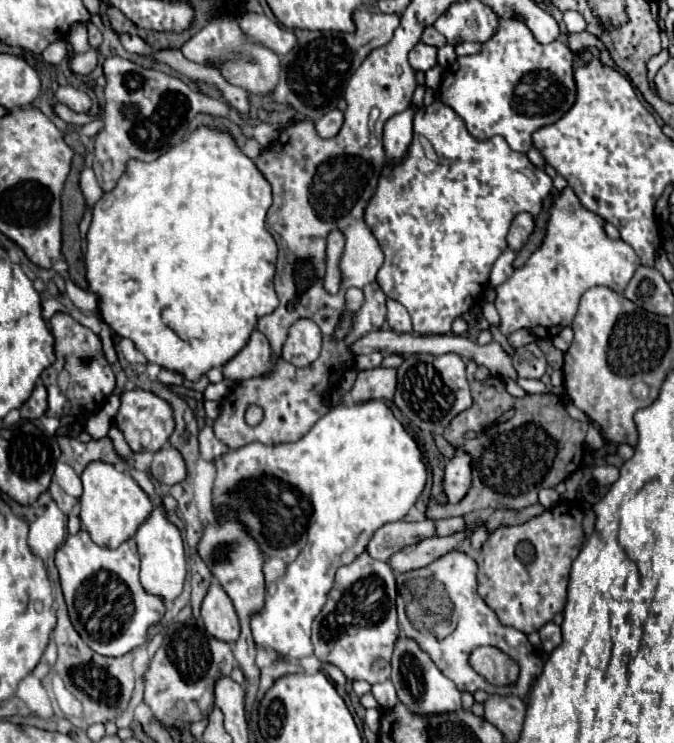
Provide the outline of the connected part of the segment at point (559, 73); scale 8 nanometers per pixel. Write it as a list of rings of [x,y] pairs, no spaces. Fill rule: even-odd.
[[[518,17],[498,19],[496,33],[482,43],[480,53],[458,57],[454,67],[444,73],[440,99],[466,121],[466,127],[474,137],[488,139],[492,135],[502,135],[514,151],[526,153],[532,147],[530,135],[542,125],[554,123],[574,103],[572,57],[574,53],[562,41],[554,41],[552,45],[538,43],[526,23]]]

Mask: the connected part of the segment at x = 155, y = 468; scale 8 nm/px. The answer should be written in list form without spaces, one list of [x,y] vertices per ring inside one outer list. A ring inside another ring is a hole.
[[[168,445],[168,447],[162,447],[160,451],[154,453],[154,461],[152,461],[152,477],[160,483],[166,483],[166,485],[176,485],[180,481],[186,479],[186,463],[184,463],[184,457],[182,453]]]

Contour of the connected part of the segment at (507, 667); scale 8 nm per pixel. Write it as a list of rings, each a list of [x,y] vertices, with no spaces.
[[[494,646],[476,647],[470,653],[470,665],[494,687],[514,685],[520,673],[518,663]]]

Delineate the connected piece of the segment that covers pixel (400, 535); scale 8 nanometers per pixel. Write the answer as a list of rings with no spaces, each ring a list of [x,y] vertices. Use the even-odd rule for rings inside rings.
[[[424,519],[416,523],[406,523],[406,521],[394,521],[382,525],[370,539],[366,551],[380,561],[388,561],[396,551],[414,545],[426,537],[434,535],[434,521]]]

